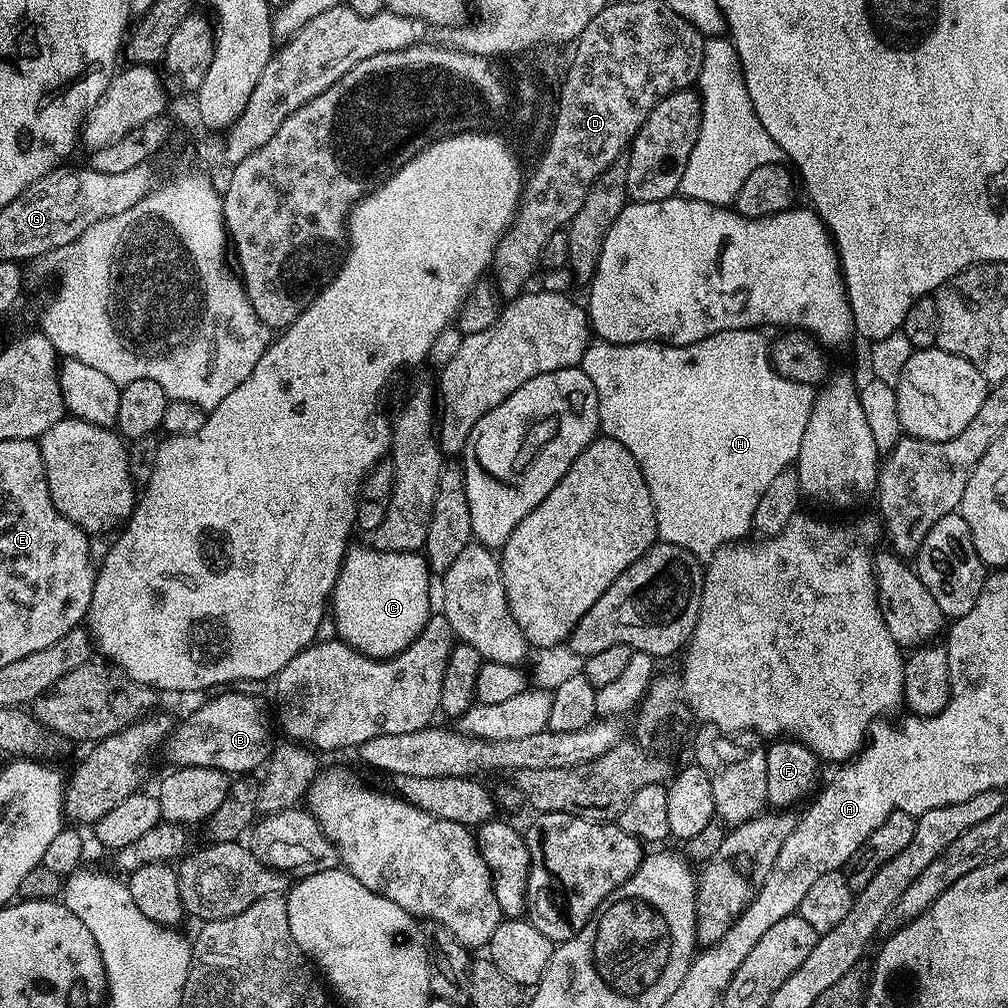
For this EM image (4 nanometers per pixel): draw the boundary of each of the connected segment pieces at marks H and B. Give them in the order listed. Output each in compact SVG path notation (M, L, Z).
M739 328L738 330L722 330L718 334L710 334L710 338L702 338L693 344L686 346L678 346L677 344L605 344L603 342L589 343L588 349L582 354L578 367L586 374L586 378L590 378L590 382L594 382L594 394L598 394L598 418L600 419L600 432L605 436L614 438L618 442L622 442L622 446L626 446L626 450L630 450L630 454L634 454L634 462L638 462L638 466L642 470L642 474L646 478L646 486L650 490L650 498L654 502L654 514L656 515L656 534L657 537L665 544L673 544L682 550L686 550L690 554L694 554L697 558L711 558L725 546L735 545L737 542L745 539L744 535L752 532L752 519L754 518L754 510L758 506L758 501L762 499L762 494L770 487L770 482L774 482L774 478L778 478L778 474L789 471L795 465L798 458L798 450L802 446L802 434L806 434L806 422L810 422L810 410L816 402L818 395L817 389L810 384L802 382L794 382L788 380L784 376L779 376L776 372L776 365L772 362L772 353L770 351L769 341L764 341L763 331L754 328Z
M227 691L200 707L188 720L173 731L172 764L206 766L222 770L229 776L260 769L268 762L273 749L270 726L263 706L246 694Z

